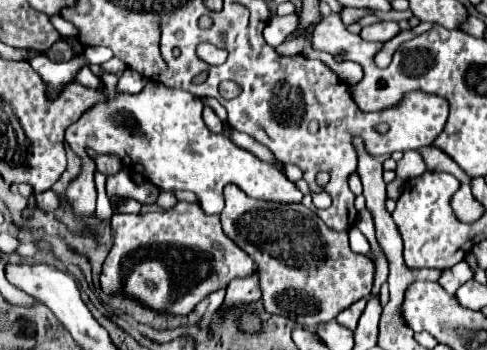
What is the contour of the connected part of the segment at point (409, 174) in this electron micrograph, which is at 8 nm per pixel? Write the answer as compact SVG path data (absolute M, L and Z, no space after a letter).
M407 150L403 154L403 158L397 162L397 176L405 178L405 180L421 176L425 170L427 170L427 166L425 166L419 150Z

